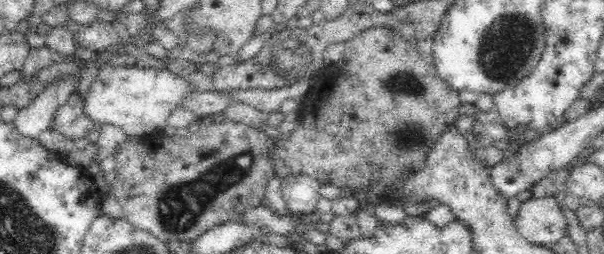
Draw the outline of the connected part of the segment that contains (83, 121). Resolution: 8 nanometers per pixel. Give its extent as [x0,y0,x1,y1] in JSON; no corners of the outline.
[50,95,96,142]

